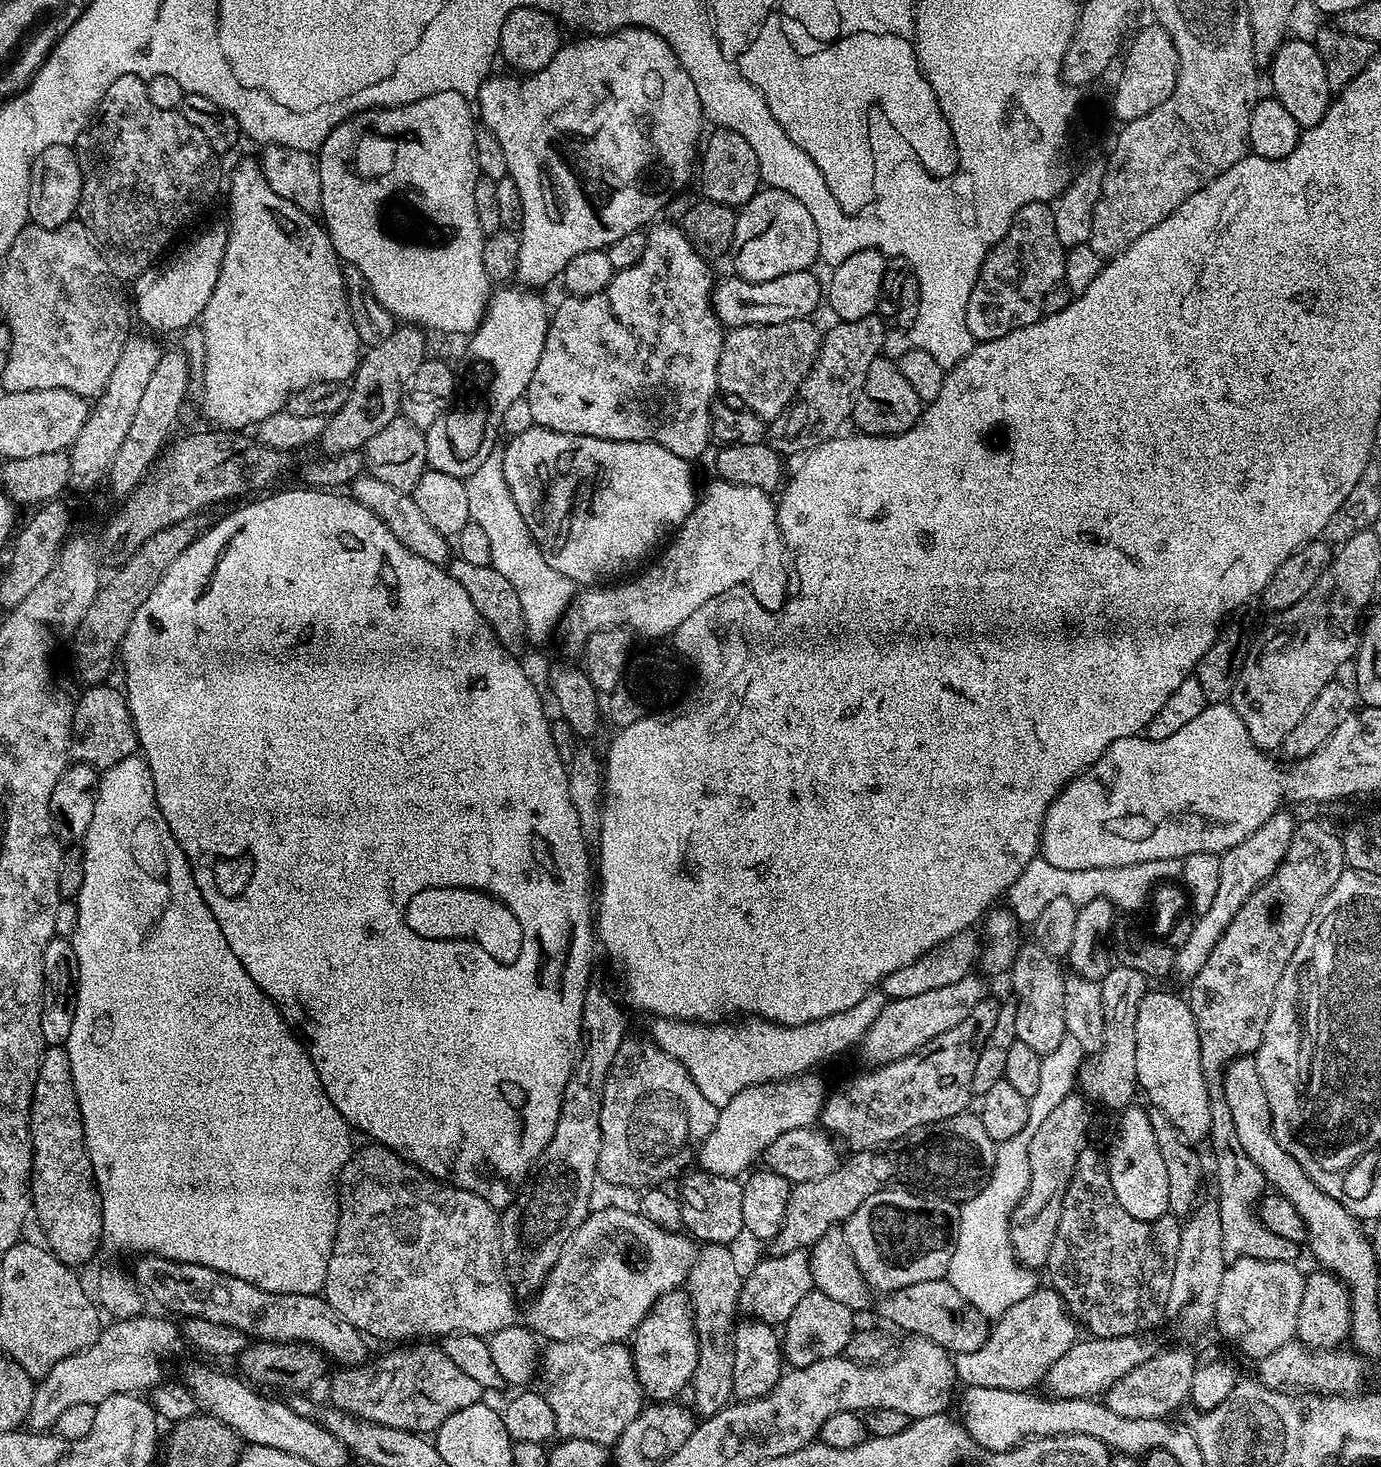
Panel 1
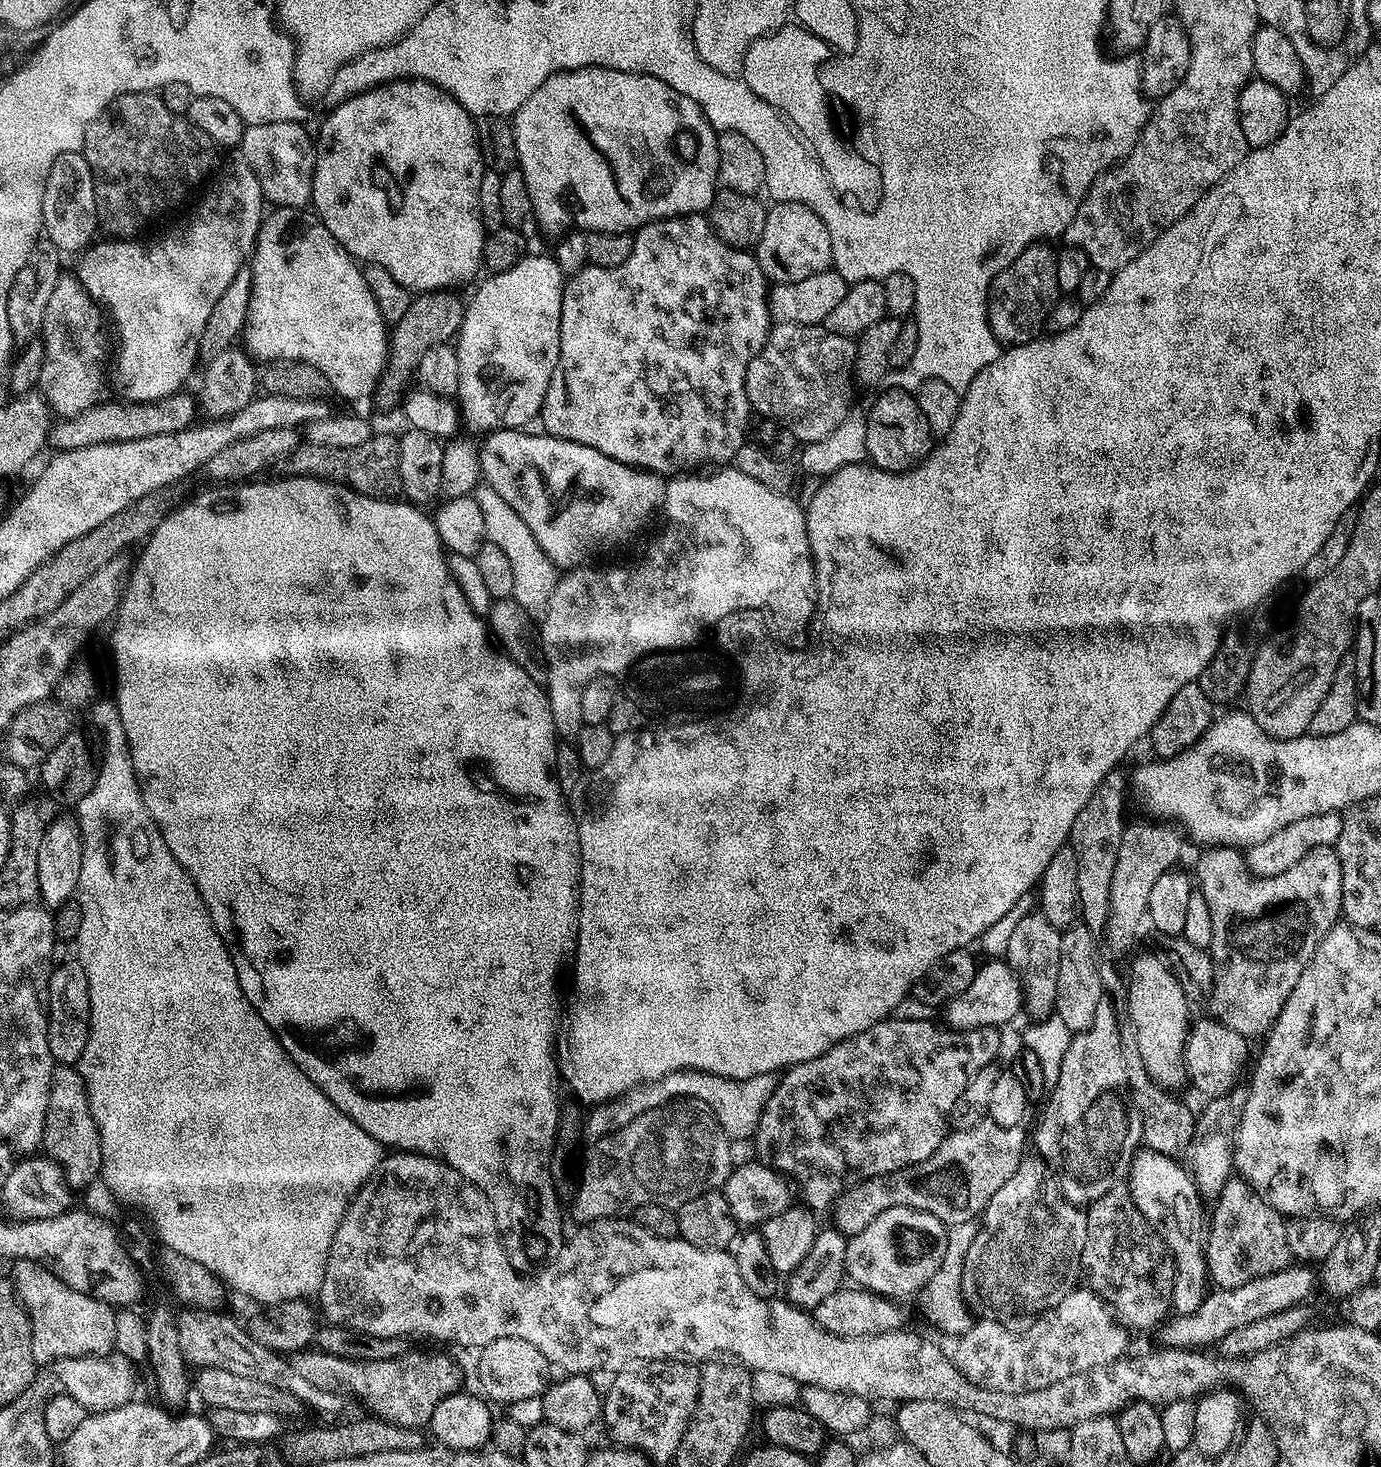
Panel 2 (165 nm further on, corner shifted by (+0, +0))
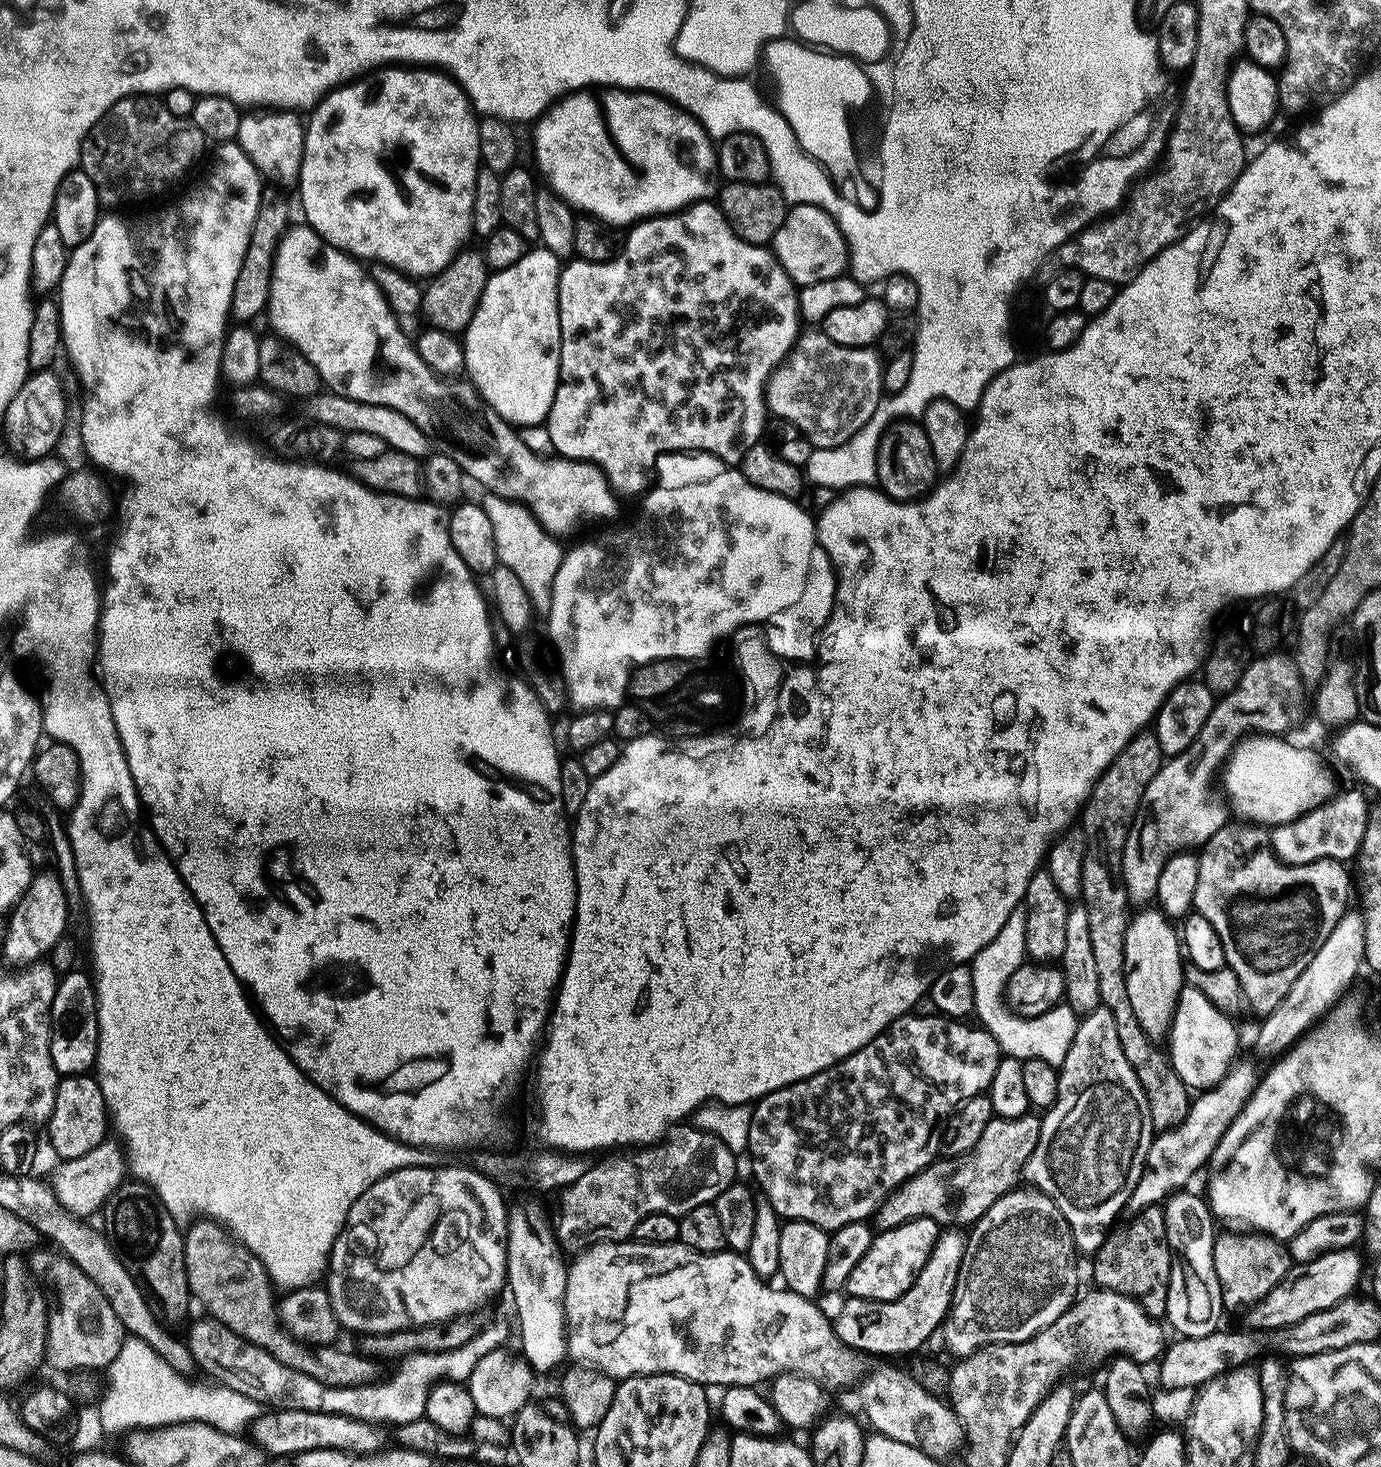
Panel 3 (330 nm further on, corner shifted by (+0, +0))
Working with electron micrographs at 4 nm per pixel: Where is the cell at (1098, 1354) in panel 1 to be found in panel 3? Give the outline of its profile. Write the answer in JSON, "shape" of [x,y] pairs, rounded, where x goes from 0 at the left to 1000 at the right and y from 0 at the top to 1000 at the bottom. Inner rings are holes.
{"shape":[[[972,851],[968,853],[962,853],[959,856],[955,856],[948,862],[938,862],[933,865],[931,869],[927,872],[925,877],[915,883],[915,887],[909,890],[909,900],[913,906],[928,907],[932,904],[938,903],[943,898],[951,896],[954,893],[960,893],[966,890],[970,886],[974,886],[983,880],[982,875],[985,873],[985,856],[979,851]]]}

